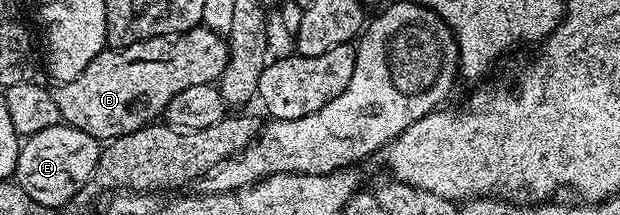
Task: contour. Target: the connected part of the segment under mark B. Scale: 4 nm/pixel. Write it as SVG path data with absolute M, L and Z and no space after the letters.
M204 25L182 35L164 35L130 47L106 49L79 77L52 88L55 106L68 126L98 141L118 139L148 127L164 112L175 93L191 89L191 85L216 84L227 67L228 55L228 42Z

